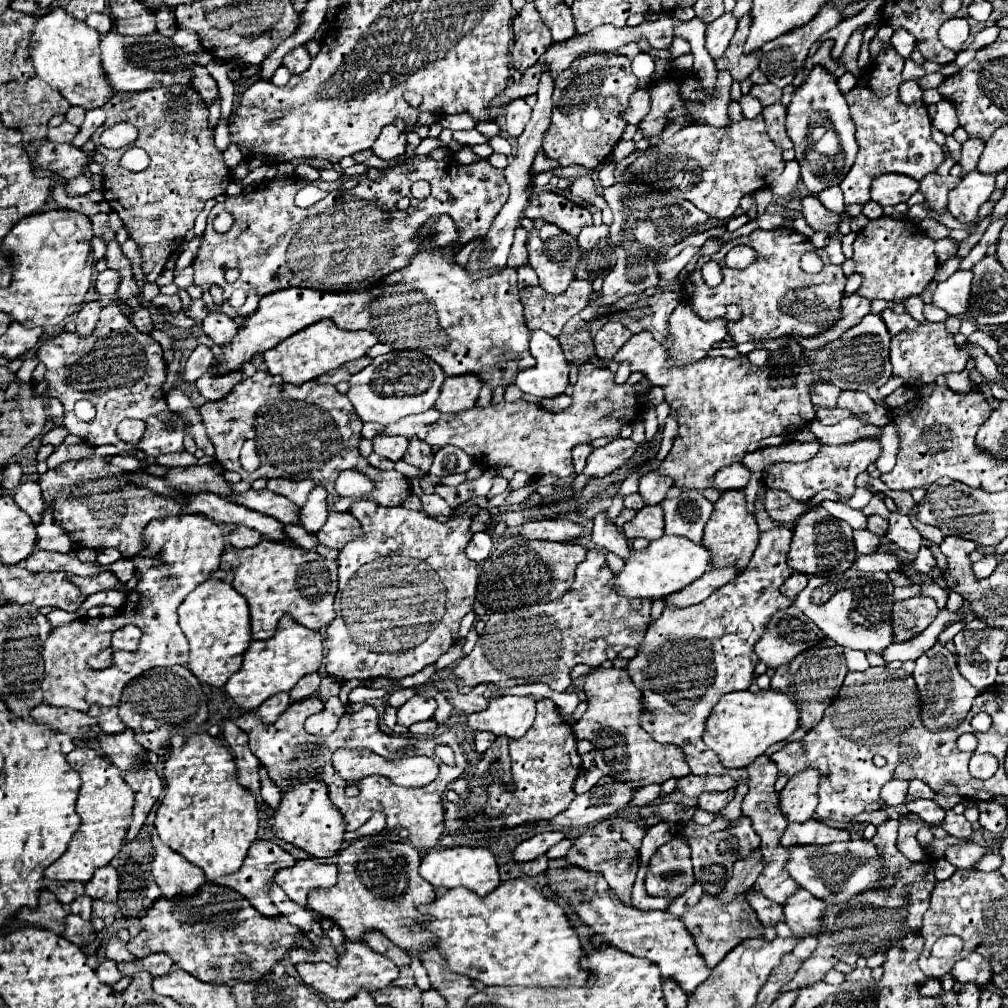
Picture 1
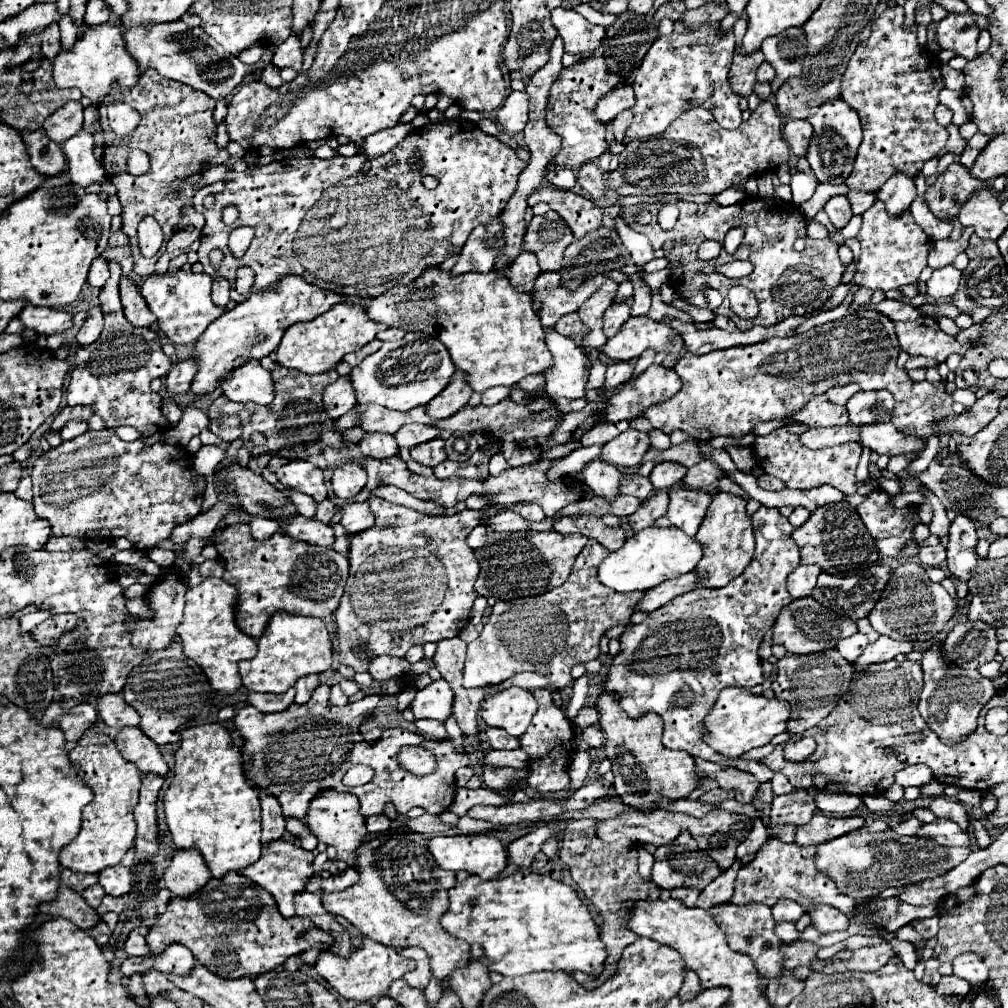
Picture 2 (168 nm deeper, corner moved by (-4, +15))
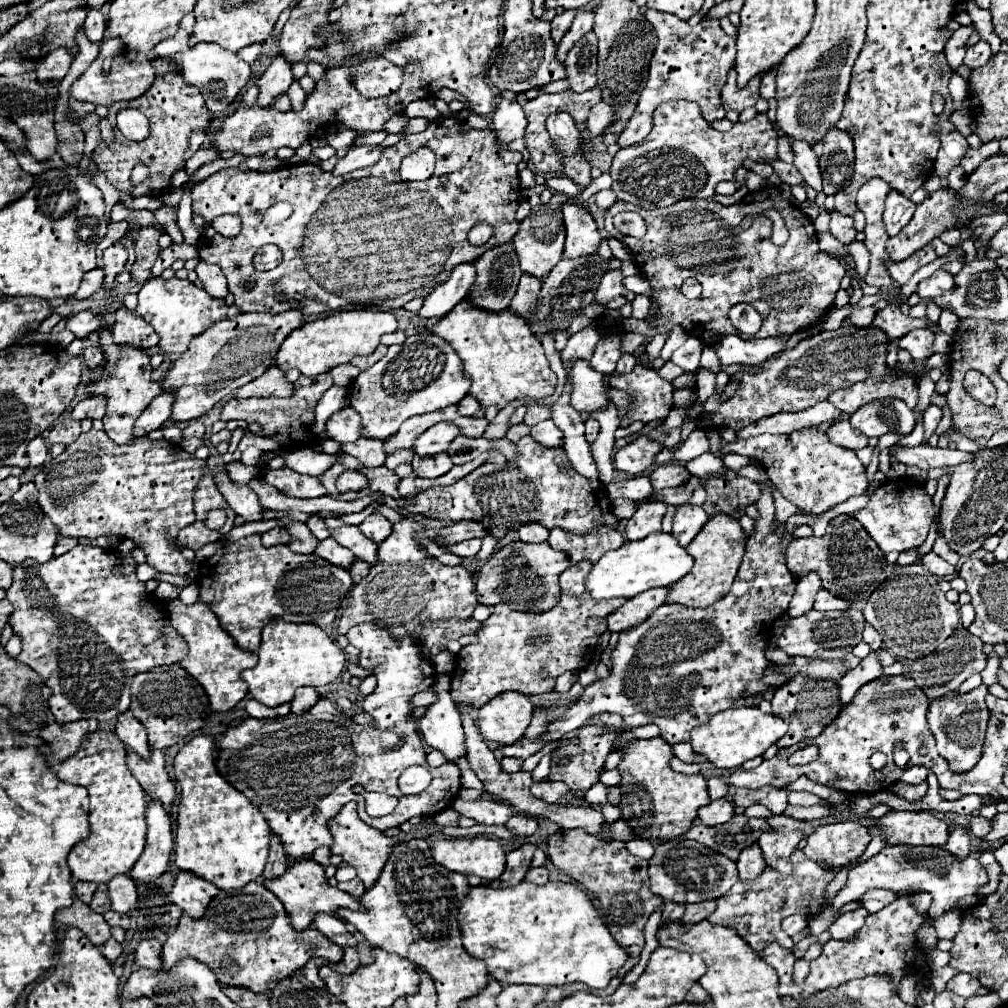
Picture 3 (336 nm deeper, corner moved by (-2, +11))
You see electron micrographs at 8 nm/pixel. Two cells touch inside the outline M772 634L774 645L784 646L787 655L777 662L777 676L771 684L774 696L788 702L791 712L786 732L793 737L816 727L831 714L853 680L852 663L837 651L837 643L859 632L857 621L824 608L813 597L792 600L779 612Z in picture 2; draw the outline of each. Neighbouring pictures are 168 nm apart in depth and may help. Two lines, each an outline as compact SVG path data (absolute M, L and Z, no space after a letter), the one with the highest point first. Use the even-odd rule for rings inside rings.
M813 597L792 600L787 607L783 607L772 629L772 643L781 644L787 649L787 653L797 655L836 649L839 640L849 638L859 632L857 621L824 608Z
M837 649L800 655L787 653L776 667L778 672L771 688L774 696L788 702L791 708L786 732L793 737L802 736L807 729L816 727L831 714L839 699L847 692L854 674L852 663L845 660Z

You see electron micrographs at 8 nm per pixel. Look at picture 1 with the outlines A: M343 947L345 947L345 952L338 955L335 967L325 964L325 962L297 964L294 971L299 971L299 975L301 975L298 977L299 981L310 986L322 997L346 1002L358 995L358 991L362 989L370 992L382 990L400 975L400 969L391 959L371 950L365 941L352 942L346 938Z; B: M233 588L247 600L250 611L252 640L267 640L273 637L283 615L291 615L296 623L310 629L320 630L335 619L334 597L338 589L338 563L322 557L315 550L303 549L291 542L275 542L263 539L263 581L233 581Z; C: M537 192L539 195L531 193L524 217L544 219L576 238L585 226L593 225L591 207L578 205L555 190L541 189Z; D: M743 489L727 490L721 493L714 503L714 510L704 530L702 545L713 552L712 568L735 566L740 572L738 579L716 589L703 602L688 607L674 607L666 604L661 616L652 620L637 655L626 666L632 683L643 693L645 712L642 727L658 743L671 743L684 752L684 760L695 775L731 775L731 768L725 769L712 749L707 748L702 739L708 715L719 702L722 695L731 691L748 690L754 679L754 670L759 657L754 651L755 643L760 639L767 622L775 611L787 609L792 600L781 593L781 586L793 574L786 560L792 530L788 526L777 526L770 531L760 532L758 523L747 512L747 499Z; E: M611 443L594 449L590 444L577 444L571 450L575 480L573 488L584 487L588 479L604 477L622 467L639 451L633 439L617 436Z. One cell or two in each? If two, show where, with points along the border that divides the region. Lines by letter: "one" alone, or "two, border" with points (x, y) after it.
A: one
B: one
C: one
D: two, border (760, 532), (753, 554), (746, 567), (740, 572)
E: two, border (593, 448), (587, 455), (582, 471), (576, 475)

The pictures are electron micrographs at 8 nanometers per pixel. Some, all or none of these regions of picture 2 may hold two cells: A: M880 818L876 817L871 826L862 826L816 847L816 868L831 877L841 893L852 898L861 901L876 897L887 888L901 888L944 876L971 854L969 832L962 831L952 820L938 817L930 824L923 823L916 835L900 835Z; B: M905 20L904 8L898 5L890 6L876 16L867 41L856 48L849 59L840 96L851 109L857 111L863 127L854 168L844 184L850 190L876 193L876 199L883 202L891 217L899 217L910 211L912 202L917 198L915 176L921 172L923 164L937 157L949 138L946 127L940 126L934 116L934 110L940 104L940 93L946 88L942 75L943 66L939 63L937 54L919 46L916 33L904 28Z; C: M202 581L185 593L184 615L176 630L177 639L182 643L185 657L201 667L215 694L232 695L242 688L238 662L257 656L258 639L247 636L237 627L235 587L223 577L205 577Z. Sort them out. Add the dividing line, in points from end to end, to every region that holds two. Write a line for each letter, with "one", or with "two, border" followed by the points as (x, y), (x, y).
A: two, border (916, 835), (934, 840), (942, 845), (967, 847)
B: two, border (914, 178), (902, 172), (895, 172), (876, 193)
C: one

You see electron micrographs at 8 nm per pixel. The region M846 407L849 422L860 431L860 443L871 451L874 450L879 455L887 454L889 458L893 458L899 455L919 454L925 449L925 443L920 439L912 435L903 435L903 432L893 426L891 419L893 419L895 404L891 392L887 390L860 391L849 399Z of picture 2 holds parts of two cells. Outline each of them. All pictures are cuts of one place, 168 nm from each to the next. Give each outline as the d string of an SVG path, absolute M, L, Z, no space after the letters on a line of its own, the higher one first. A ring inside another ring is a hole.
M887 390L860 391L847 402L849 422L860 425L891 422L894 415L894 397Z
M892 422L860 425L860 443L877 454L887 454L889 458L899 455L919 454L925 449L925 443L915 436L903 435Z

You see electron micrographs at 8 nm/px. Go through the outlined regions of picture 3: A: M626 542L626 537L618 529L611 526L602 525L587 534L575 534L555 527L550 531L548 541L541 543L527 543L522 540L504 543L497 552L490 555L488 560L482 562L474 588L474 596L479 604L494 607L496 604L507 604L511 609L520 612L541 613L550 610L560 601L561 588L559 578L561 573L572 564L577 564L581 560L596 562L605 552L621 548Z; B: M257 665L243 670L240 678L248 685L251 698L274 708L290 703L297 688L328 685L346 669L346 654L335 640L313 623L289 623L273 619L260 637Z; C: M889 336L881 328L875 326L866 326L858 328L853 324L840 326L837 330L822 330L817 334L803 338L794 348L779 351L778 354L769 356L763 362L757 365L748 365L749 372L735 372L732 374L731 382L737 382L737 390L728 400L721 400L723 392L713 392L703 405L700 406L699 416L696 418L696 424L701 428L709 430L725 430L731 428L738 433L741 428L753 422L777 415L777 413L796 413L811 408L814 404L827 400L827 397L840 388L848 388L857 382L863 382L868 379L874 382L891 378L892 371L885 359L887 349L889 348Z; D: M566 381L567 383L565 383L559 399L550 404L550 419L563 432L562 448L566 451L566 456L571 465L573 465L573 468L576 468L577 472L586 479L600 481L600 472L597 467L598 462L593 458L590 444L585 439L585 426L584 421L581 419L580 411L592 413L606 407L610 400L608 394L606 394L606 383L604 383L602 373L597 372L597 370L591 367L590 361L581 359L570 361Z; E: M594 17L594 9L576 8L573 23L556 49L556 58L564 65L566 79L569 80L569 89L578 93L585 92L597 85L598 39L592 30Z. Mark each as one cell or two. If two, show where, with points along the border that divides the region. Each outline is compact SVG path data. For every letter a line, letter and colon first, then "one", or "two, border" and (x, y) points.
A: two, border (548, 541), (554, 549), (564, 551), (572, 563)
B: one
C: one
D: two, border (567, 381), (570, 387), (569, 404), (579, 411)
E: two, border (591, 30), (586, 31), (566, 52), (562, 62)

